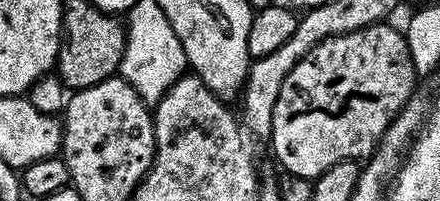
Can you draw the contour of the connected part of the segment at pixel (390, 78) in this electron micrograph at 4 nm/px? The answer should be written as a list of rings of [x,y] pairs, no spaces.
[[[379,23],[323,38],[295,62],[278,88],[268,122],[270,149],[275,159],[285,172],[315,179],[332,164],[369,158],[395,114],[415,92],[414,80],[414,64],[401,28]]]

